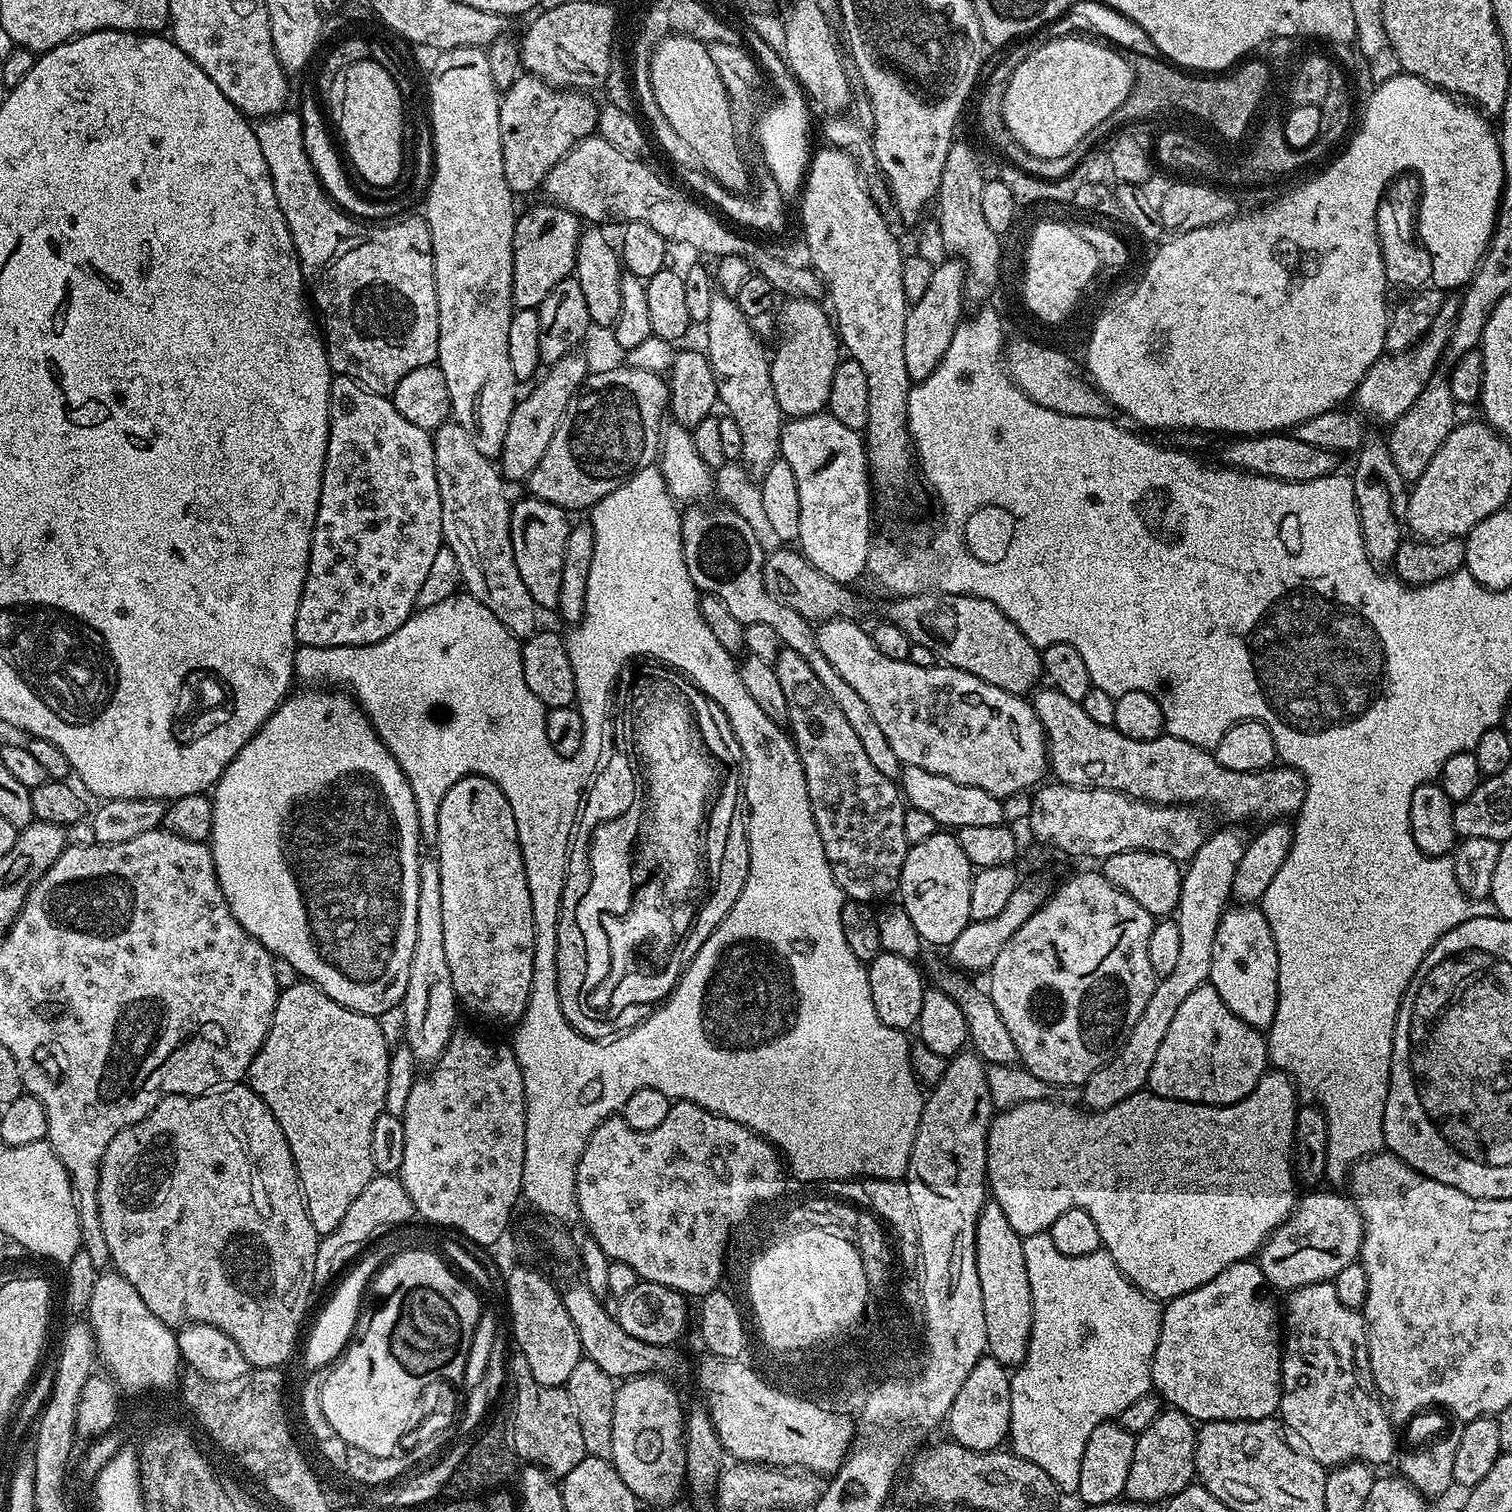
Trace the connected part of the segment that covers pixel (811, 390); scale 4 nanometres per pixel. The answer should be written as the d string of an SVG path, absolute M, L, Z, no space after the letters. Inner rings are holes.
M805 296L785 301L784 309L783 304L779 309L780 328L788 333L781 338L776 353L770 356L774 398L778 398L785 417L817 416L827 409L830 382L834 382L834 370L842 359L842 345L826 308L824 313L823 303L807 300Z

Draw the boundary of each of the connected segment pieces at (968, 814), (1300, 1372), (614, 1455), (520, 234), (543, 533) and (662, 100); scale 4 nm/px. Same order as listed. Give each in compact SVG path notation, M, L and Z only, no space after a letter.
M905 767L902 772L902 795L911 807L926 810L926 814L934 818L937 826L948 830L1005 823L1001 797L986 794L986 790L978 790L978 786L962 786L962 782L950 782L950 778L942 778L942 774L930 774L930 770Z
M1331 1282L1323 1284L1307 1284L1301 1288L1293 1288L1287 1293L1288 1305L1282 1308L1282 1355L1280 1358L1280 1407L1278 1409L1279 1419L1283 1427L1293 1432L1302 1443L1305 1444L1307 1455L1312 1456L1320 1464L1325 1466L1339 1466L1353 1462L1363 1462L1369 1466L1384 1464L1388 1459L1395 1457L1398 1452L1396 1448L1396 1436L1392 1433L1394 1427L1390 1419L1390 1413L1382 1403L1382 1397L1376 1390L1376 1383L1372 1377L1372 1371L1368 1365L1368 1326L1364 1322L1363 1315L1355 1308L1342 1306L1338 1302L1338 1294Z
M660 1374L625 1379L616 1390L610 1425L610 1462L637 1501L648 1504L670 1503L686 1484L686 1412L680 1409L679 1394L664 1380Z
M543 202L521 215L514 230L514 270L512 271L512 302L516 308L539 309L540 303L558 286L569 279L576 266L576 247L582 231L575 212L558 204Z
M527 499L512 504L510 538L514 546L514 562L518 562L518 574L522 574L522 582L526 590L530 590L530 598L534 598L537 609L552 610L556 608L558 602L558 590L562 590L562 558L566 554L566 538L570 527L569 513L545 500Z
M668 35L652 51L648 82L650 96L656 100L657 113L694 150L699 160L699 167L729 192L747 193L748 168L744 165L744 156L740 153L739 146L736 145L738 131L731 118L726 86L723 85L718 69L714 66L713 59L710 58L708 45L692 37Z

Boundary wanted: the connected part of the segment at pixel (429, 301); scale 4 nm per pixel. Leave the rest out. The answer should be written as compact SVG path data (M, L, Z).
M285 110L276 113L274 116L265 116L255 125L255 129L258 146L262 146L262 158L266 158L266 166L270 170L270 178L274 182L274 194L278 198L282 218L286 218L296 253L300 259L300 269L304 275L307 291L310 293L311 303L317 313L320 311L324 315L322 332L326 337L328 361L333 373L337 376L349 376L351 380L355 380L357 384L361 384L370 392L391 397L393 390L398 386L398 382L402 382L402 378L406 378L406 374L410 374L410 370L418 370L418 366L435 364L438 354L438 338L440 337L438 330L438 294L436 293L434 258L432 257L432 239L430 238L427 220L424 219L423 215L416 214L416 216L406 217L405 220L396 218L391 222L365 222L363 219L353 218L345 212L320 184L318 174L306 154L306 142L302 138L302 122L295 111Z

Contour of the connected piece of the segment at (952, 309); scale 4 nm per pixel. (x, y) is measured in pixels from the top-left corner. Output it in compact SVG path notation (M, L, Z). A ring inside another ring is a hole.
M947 258L935 265L926 292L908 309L906 318L906 374L914 382L930 378L942 362L946 350L950 350L950 338L954 338L956 327L962 323L960 311L966 300L966 265L959 258Z

